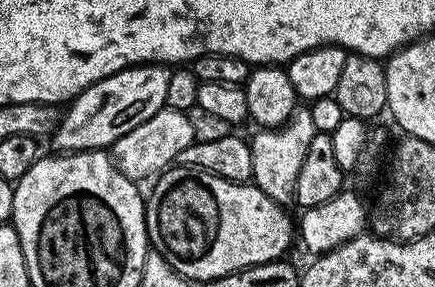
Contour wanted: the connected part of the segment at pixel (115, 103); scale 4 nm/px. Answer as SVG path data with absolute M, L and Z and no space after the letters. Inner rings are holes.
M142 64L128 66L95 84L91 84L68 103L61 115L61 123L51 136L53 150L76 152L79 150L105 150L112 147L119 136L127 136L131 128L139 128L151 116L166 109L167 84L171 80L171 70L165 64Z

